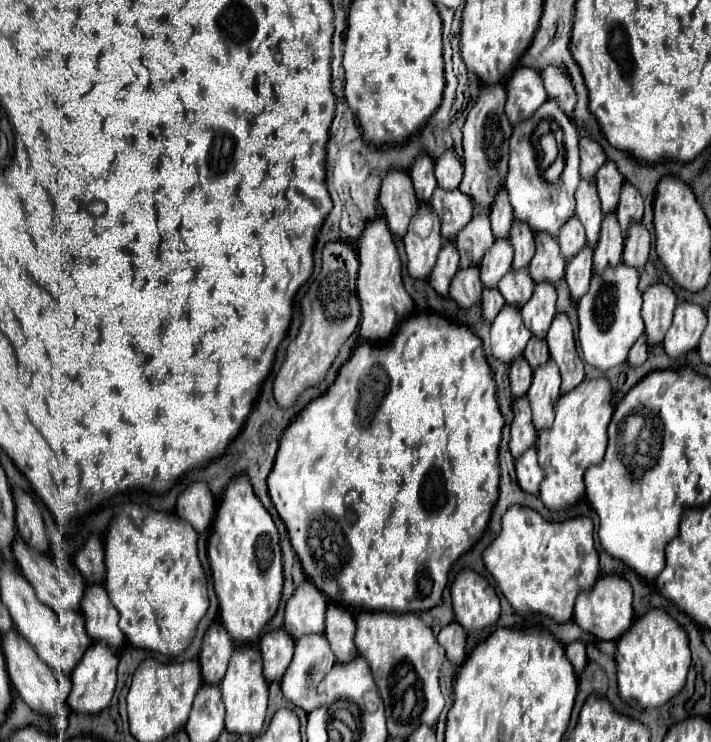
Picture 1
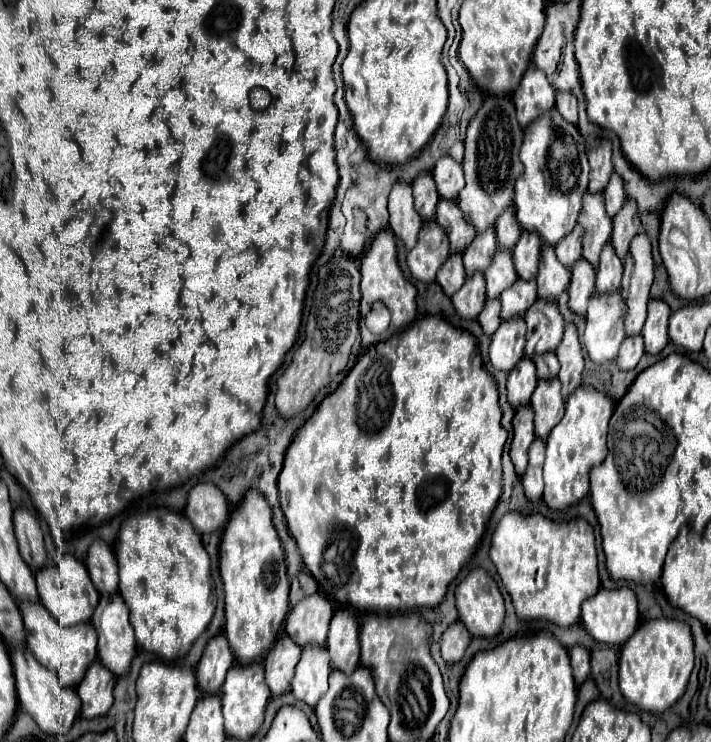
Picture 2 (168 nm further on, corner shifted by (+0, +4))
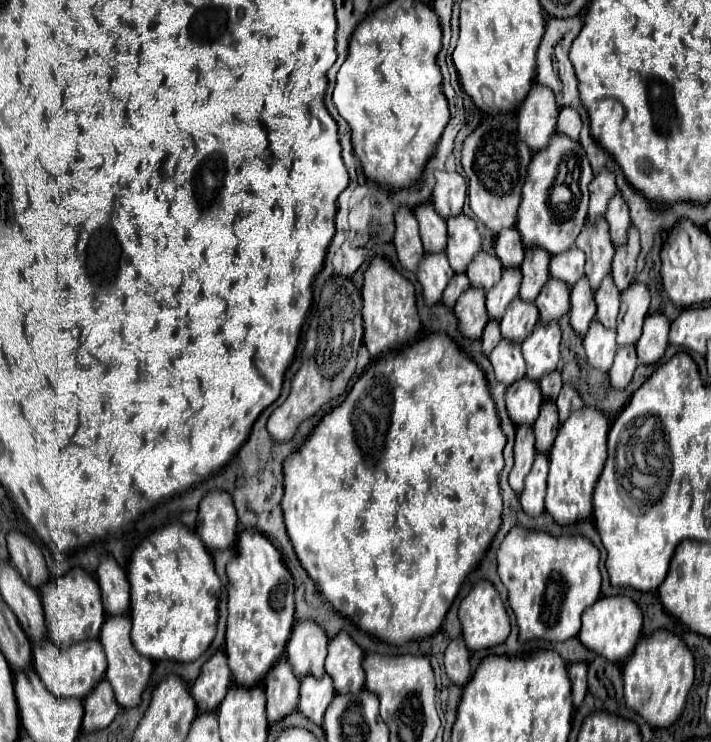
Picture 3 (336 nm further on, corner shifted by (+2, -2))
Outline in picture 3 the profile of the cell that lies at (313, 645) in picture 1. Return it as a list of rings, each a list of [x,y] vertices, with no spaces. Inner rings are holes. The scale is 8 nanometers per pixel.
[[[328,674],[322,678],[316,676],[302,676],[300,678],[300,700],[298,700],[298,710],[310,718],[314,724],[322,724],[322,716],[332,702],[336,690]]]

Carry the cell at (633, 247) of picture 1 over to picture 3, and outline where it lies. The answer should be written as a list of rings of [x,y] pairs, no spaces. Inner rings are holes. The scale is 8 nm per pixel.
[[[634,282],[626,292],[620,294],[620,312],[618,312],[618,346],[636,344],[642,334],[642,324],[648,316],[650,292],[646,284]]]

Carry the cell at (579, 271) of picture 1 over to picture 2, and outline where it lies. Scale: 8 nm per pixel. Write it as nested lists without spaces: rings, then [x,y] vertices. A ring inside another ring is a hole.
[[[582,258],[580,264],[576,264],[570,272],[572,272],[572,282],[568,288],[570,294],[568,306],[578,316],[586,316],[588,300],[594,294],[594,268],[588,266],[588,262]]]

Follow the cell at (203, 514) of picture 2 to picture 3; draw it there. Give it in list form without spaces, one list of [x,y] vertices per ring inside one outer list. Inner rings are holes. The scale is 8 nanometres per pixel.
[[[210,490],[198,506],[196,532],[208,550],[230,548],[236,540],[236,510],[228,492]]]

